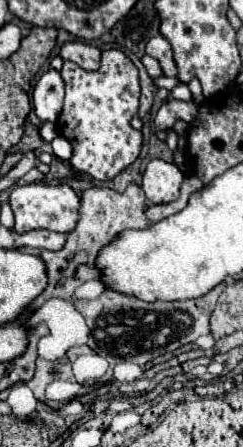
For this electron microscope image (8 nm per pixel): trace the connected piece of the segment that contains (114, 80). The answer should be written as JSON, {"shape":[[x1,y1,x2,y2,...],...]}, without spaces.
{"shape":[[104,51,98,71,84,71,72,61,64,61,60,71,66,83,66,97,56,129,72,143,72,167,80,173,92,171,94,179,106,181,116,177,140,153,142,133,130,127,130,119,138,113,138,69,122,51]]}

